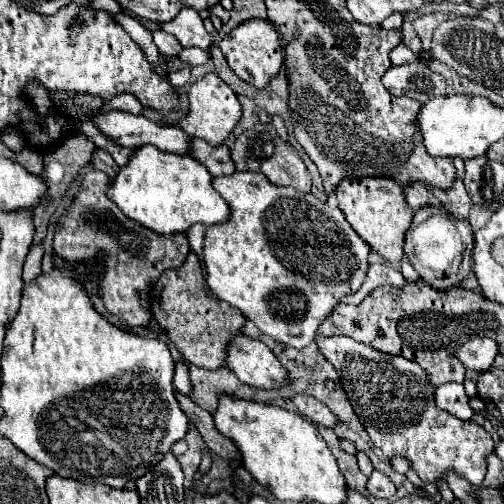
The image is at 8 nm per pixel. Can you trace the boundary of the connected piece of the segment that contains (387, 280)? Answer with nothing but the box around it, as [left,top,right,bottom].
[339,264,407,304]

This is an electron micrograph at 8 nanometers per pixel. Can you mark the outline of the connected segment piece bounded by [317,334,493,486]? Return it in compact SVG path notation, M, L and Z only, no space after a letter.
M317 336L317 344L325 358L335 366L335 370L341 374L343 390L347 392L349 402L353 404L355 414L361 418L367 434L371 436L373 444L385 454L385 456L405 456L411 460L411 468L419 474L425 482L435 482L445 476L447 470L455 470L455 474L467 478L473 486L479 486L487 472L487 460L485 456L493 452L493 440L485 432L483 426L471 422L471 420L459 420L451 416L449 412L443 412L435 406L433 400L433 388L427 384L427 376L419 364L403 358L403 356L387 356L381 352L375 352L373 348L367 348L365 344L359 344L347 336Z

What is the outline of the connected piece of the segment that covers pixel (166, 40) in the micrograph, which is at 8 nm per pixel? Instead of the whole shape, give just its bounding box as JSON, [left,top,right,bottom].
[153,30,183,56]

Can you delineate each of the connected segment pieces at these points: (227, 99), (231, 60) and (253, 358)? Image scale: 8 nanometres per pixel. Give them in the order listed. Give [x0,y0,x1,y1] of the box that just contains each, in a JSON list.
[[177,72,243,146],[219,18,283,88],[227,334,287,388]]

